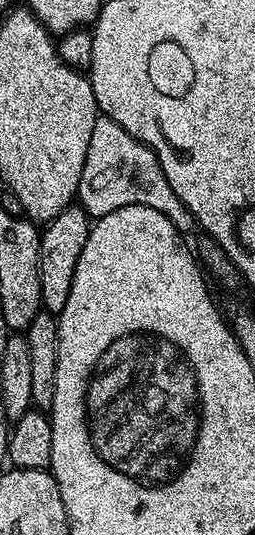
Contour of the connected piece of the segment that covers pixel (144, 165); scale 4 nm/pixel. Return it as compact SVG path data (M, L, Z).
M100 115L96 120L93 134L89 138L89 154L85 154L85 170L81 170L77 200L91 218L113 214L113 210L121 210L121 206L149 206L153 210L165 214L169 218L169 222L173 222L173 226L181 233L190 234L197 228L193 214L181 202L181 198L177 198L177 194L173 194L173 186L169 186L155 151L148 144L141 143L125 130L121 130L121 126L117 126L117 122L113 122L104 115Z

